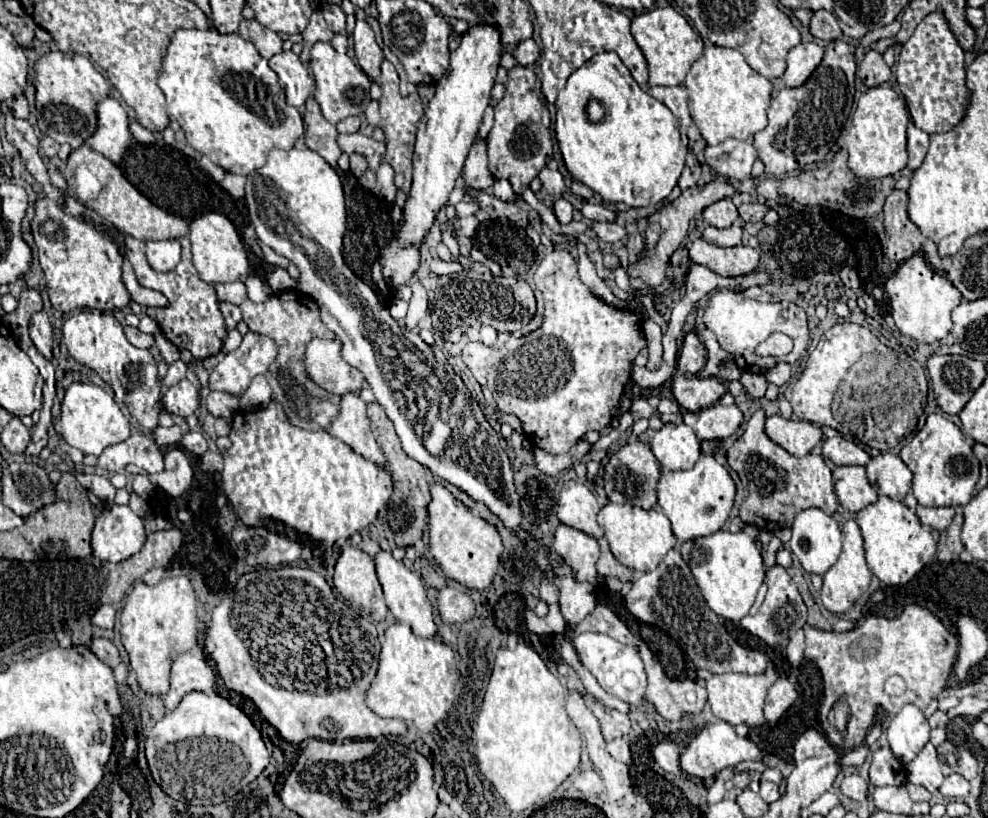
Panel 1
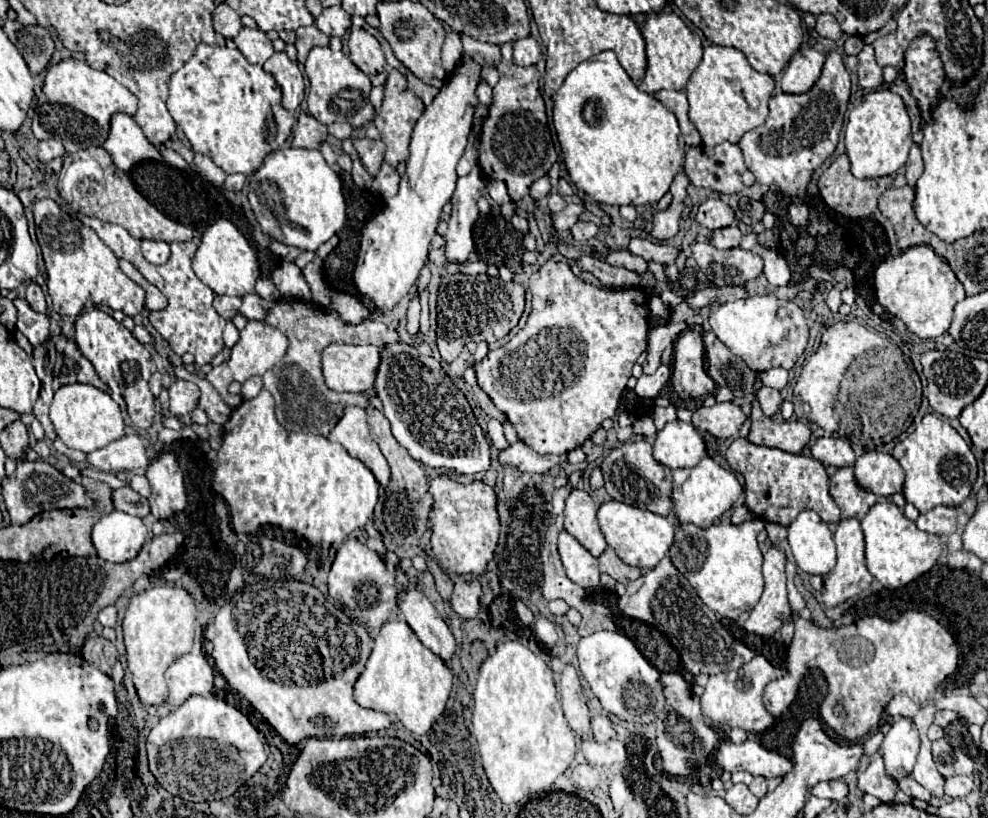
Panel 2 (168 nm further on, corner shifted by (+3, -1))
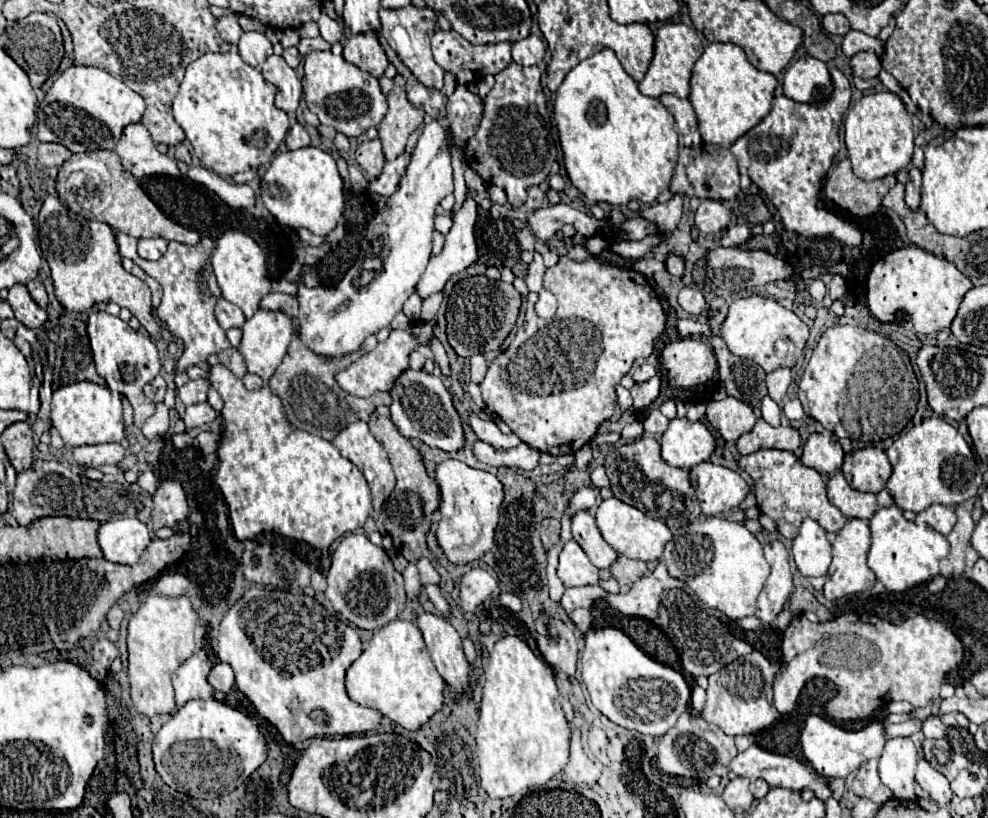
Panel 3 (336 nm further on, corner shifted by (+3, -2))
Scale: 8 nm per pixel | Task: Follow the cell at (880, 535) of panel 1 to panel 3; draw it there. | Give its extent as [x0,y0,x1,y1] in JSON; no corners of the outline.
[869,504,949,592]

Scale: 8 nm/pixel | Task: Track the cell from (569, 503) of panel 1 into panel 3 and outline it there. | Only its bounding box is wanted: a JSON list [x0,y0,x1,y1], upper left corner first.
[573,510,619,570]

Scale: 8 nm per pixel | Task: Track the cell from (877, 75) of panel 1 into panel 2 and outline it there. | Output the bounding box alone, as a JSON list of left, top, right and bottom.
[857,45,883,89]

